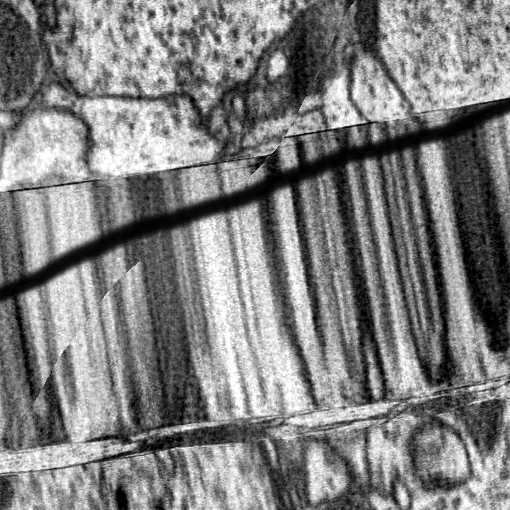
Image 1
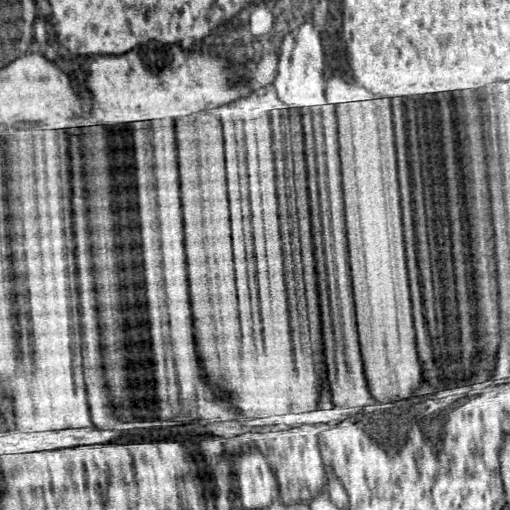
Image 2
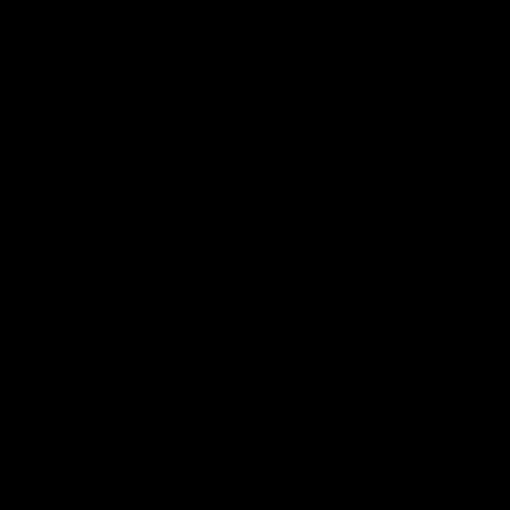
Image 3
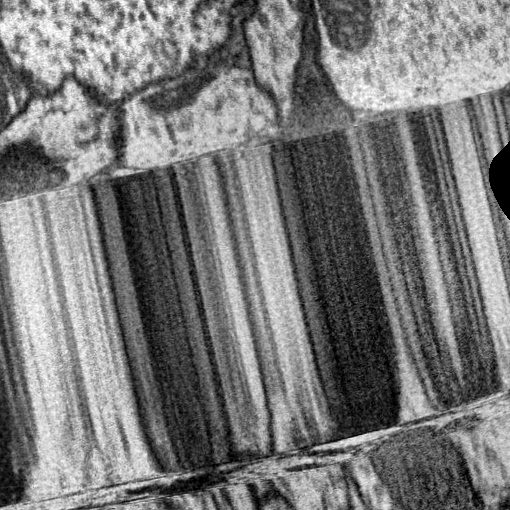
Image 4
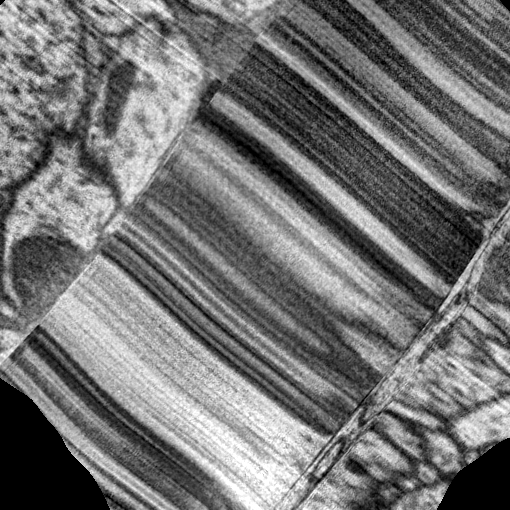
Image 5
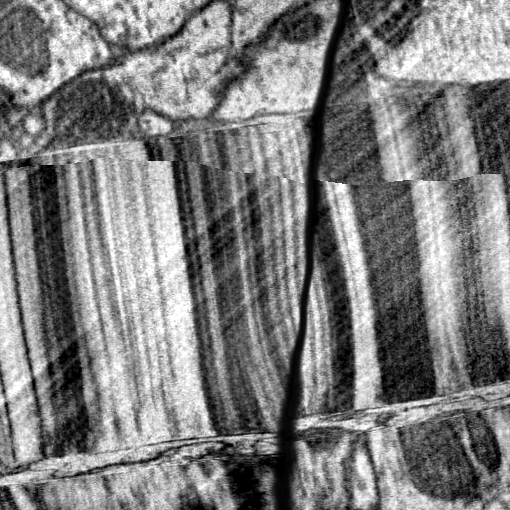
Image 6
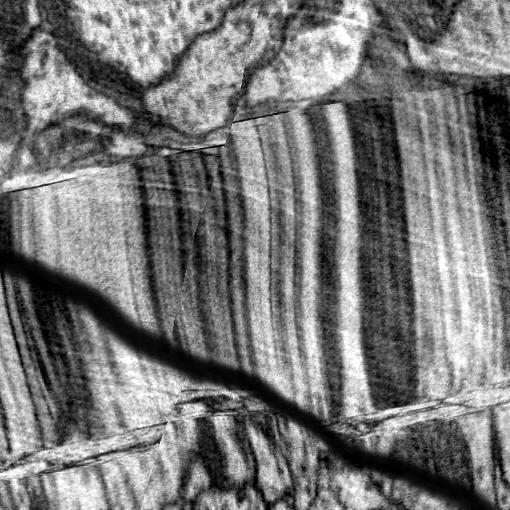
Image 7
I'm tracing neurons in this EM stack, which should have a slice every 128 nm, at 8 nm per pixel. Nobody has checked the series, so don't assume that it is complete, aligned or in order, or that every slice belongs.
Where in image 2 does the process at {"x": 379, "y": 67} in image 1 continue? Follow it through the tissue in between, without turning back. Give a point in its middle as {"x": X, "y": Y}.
{"x": 339, "y": 91}

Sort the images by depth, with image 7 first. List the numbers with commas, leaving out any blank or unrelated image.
7, 6, 5, 4, 2, 1

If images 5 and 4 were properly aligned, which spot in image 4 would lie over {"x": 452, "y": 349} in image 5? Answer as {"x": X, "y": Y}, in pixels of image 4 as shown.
{"x": 315, "y": 482}

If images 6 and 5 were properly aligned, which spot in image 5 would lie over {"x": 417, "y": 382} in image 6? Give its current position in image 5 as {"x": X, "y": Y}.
{"x": 461, "y": 237}

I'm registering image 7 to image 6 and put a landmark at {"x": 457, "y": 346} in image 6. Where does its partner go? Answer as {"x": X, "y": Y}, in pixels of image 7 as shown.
{"x": 450, "y": 352}

